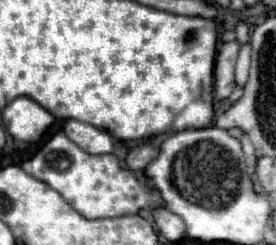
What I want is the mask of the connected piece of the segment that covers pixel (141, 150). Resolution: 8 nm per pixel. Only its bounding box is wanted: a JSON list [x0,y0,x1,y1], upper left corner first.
[127,143,157,173]

